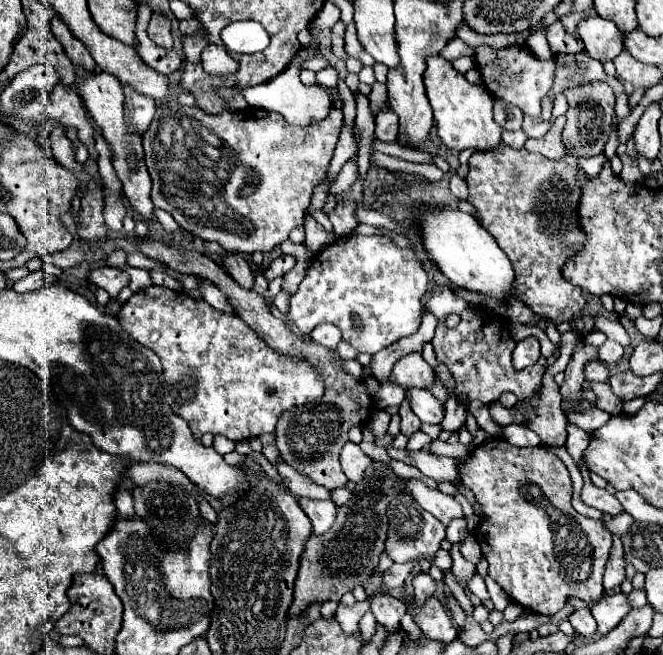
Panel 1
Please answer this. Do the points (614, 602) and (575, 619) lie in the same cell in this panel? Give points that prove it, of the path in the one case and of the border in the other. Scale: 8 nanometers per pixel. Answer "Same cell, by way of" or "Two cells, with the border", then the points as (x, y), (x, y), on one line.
Two cells, with the border (590, 605), (591, 613), (593, 614), (595, 621), (597, 622), (597, 632)

